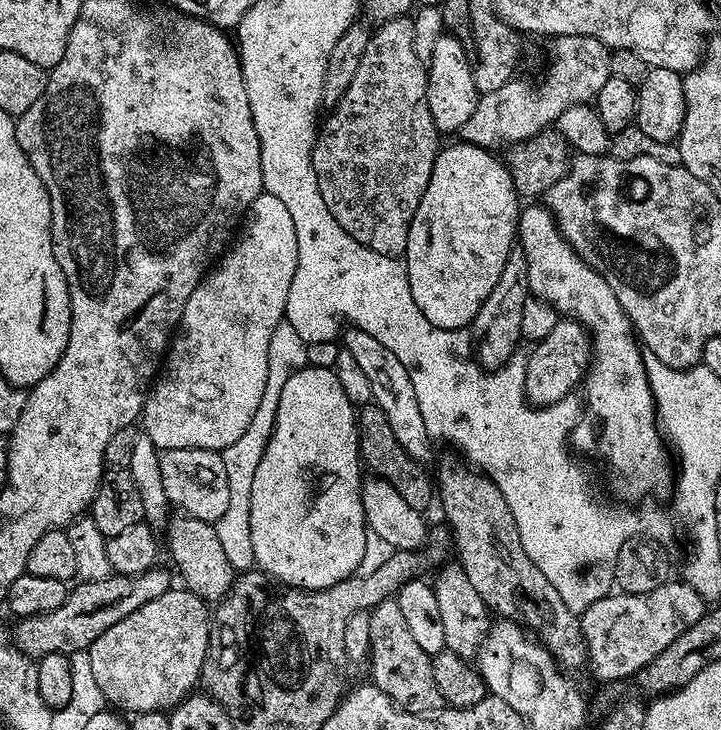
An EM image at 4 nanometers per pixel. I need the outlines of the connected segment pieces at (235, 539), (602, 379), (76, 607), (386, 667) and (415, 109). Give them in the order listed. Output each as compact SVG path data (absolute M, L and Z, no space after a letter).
M286 319L281 320L270 334L270 354L266 366L266 390L262 394L262 402L258 402L258 410L254 418L250 418L250 426L237 438L231 446L220 452L222 462L226 466L226 483L230 485L230 503L222 518L215 520L216 533L222 542L222 550L230 561L230 566L237 573L247 572L256 564L254 558L254 542L250 539L250 489L254 487L254 474L258 470L258 462L262 462L262 454L266 454L266 446L272 437L274 422L278 414L278 398L282 395L282 386L286 386L290 374L309 367L307 360L308 344L294 331L294 326Z
M532 202L529 206L521 207L520 209L520 223L518 225L518 246L526 254L526 267L528 274L530 274L530 286L528 287L531 295L537 296L538 299L544 300L547 304L555 306L556 311L560 313L561 317L576 320L592 337L592 358L588 361L586 375L582 380L582 392L584 388L584 396L582 395L583 408L582 415L576 422L575 428L572 429L570 437L570 444L577 453L585 452L588 456L597 456L598 459L604 460L604 468L608 471L608 476L612 479L612 488L620 496L625 496L625 501L636 502L639 496L644 496L647 492L664 492L667 493L674 484L674 460L670 455L669 445L666 443L656 418L656 399L652 396L652 391L648 385L648 375L644 369L645 353L642 351L641 345L638 343L637 337L634 335L632 323L628 321L628 315L622 310L622 306L618 302L618 298L614 298L614 290L610 290L610 286L606 282L606 278L602 278L602 274L598 274L587 264L584 259L574 251L572 247L566 242L566 238L560 232L560 227L556 225L556 219L553 218L552 213L548 211L547 207L540 202Z
M157 566L137 576L113 574L77 583L77 588L73 587L69 591L68 600L62 602L58 610L17 619L14 627L15 642L25 654L33 658L55 652L87 652L98 634L106 634L114 622L122 622L122 618L126 618L126 614L134 614L138 606L146 606L146 602L154 602L154 598L162 598L162 594L172 591L173 573L169 572L163 566Z
M389 598L378 602L368 612L370 618L370 640L368 641L367 659L372 659L371 683L376 685L382 694L386 694L400 708L407 712L431 714L445 707L442 694L434 682L432 657L414 642L410 629L406 627L406 617L398 602Z
M399 16L393 20L383 21L375 29L369 38L369 45L362 55L362 62L359 63L358 70L355 71L354 78L351 79L349 89L344 97L331 109L328 121L321 123L318 128L316 145L312 151L312 161L314 162L314 174L318 174L318 190L322 190L322 198L326 201L326 206L330 206L330 214L334 214L334 222L350 234L362 246L374 250L378 254L386 254L397 258L403 257L406 238L410 230L410 222L414 218L414 210L418 210L418 202L422 202L422 194L426 194L426 186L430 182L430 174L434 170L436 154L442 147L441 133L437 132L434 120L430 118L430 108L428 106L428 69L414 54L414 26L408 16Z

